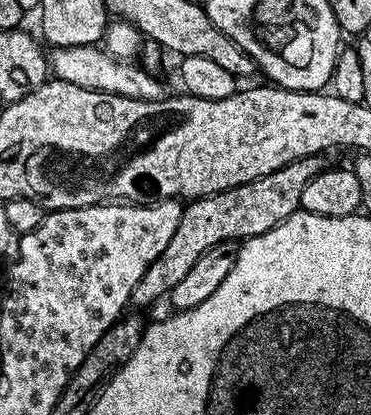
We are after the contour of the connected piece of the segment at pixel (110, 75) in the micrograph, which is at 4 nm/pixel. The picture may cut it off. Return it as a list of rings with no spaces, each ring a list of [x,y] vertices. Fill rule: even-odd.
[[[98,45],[54,47],[49,54],[49,66],[58,81],[77,84],[81,88],[129,96],[133,100],[157,100],[165,94],[162,84],[157,80],[159,78],[154,73],[143,69],[142,65],[134,61],[114,58]]]

